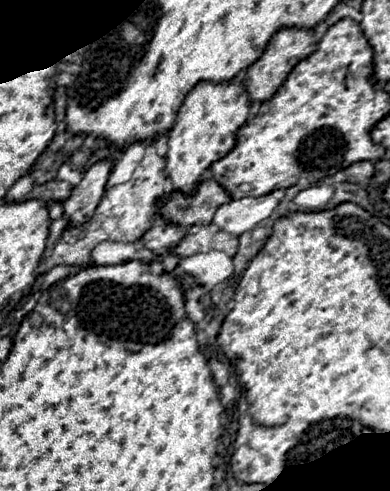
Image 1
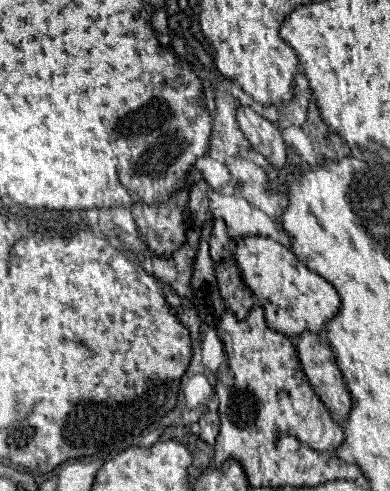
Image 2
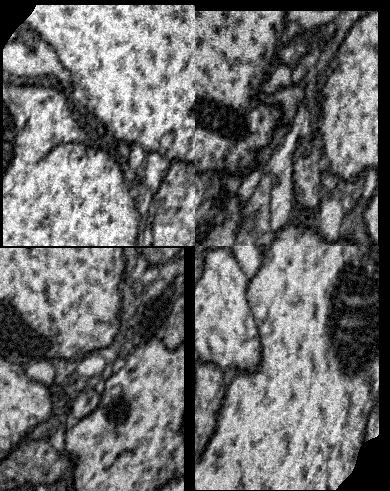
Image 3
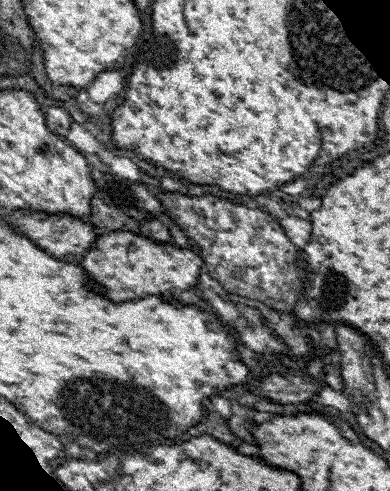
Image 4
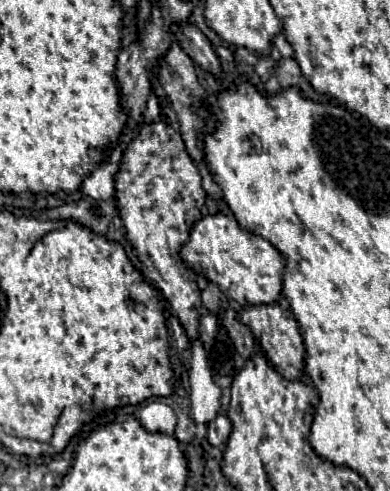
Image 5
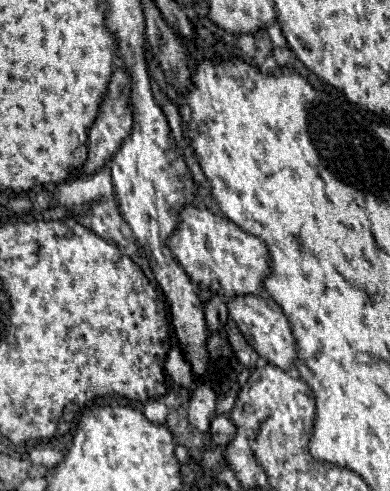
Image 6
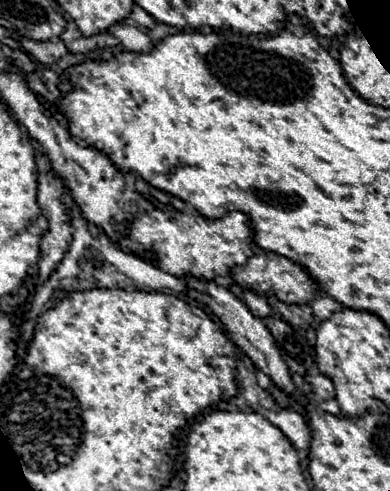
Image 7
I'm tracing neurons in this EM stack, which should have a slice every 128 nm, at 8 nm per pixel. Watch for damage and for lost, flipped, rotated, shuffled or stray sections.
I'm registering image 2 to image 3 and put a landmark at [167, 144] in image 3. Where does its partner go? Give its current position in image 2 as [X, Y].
[106, 180]

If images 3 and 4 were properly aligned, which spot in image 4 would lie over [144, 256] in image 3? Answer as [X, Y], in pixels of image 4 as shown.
[194, 205]

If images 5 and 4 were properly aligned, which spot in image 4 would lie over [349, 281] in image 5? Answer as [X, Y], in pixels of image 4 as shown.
[56, 321]

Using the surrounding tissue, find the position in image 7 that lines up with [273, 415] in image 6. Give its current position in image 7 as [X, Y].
[350, 349]

